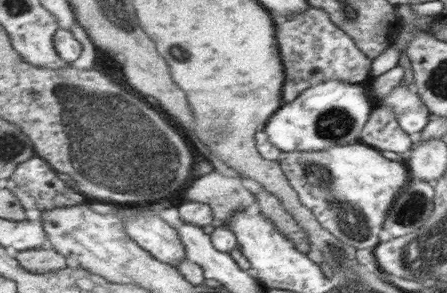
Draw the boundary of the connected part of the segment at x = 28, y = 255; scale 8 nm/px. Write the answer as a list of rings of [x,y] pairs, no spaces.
[[[51,246],[18,251],[16,257],[26,270],[35,274],[53,274],[68,268],[67,257]]]

